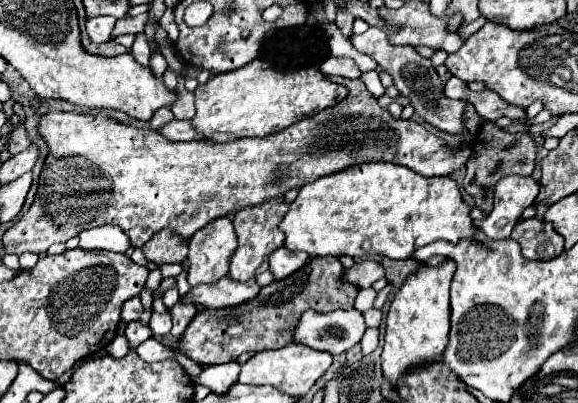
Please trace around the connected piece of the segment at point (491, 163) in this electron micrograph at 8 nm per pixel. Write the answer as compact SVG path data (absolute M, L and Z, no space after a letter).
M487 122L483 126L483 132L479 132L473 138L473 156L467 162L467 174L463 180L463 186L467 190L467 194L473 196L475 206L479 210L483 210L485 214L489 214L493 210L493 194L495 194L495 184L501 176L531 176L533 166L535 166L535 142L527 132L517 132L517 134L509 134L505 130L501 130L499 126L495 126L493 122Z

